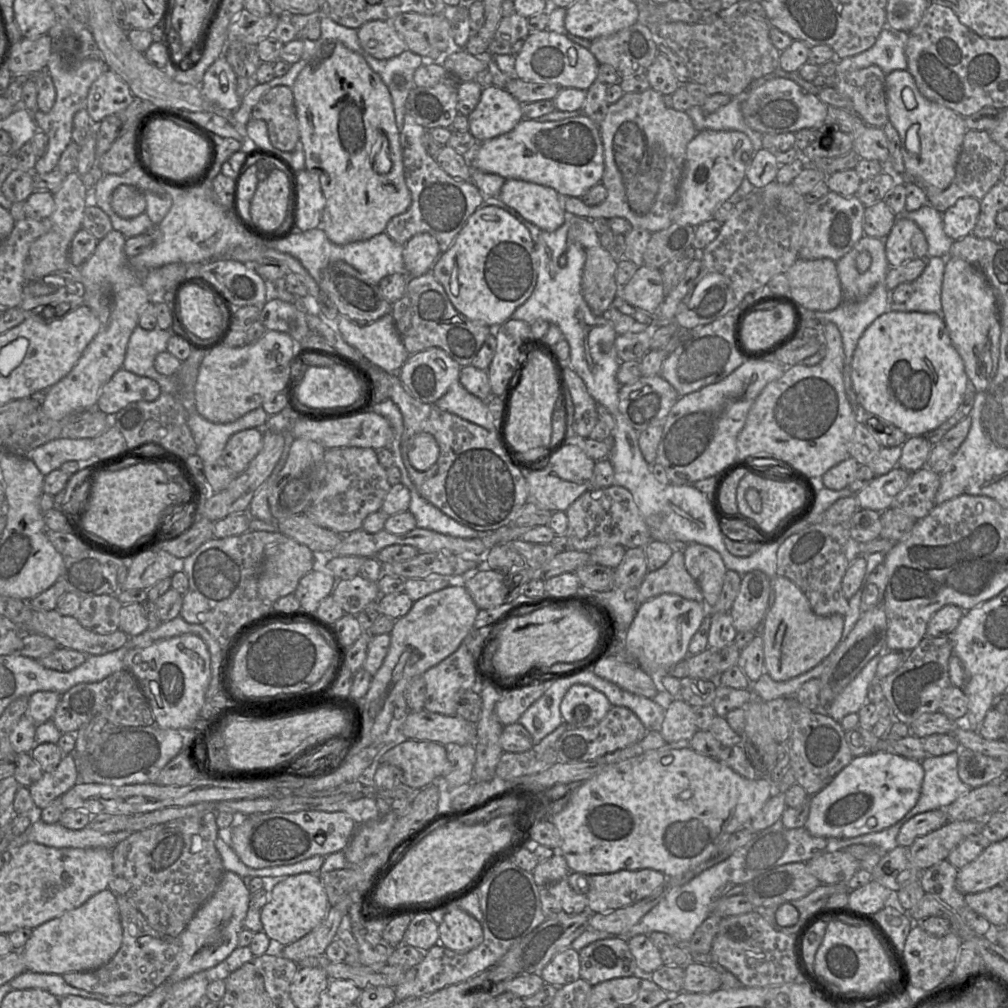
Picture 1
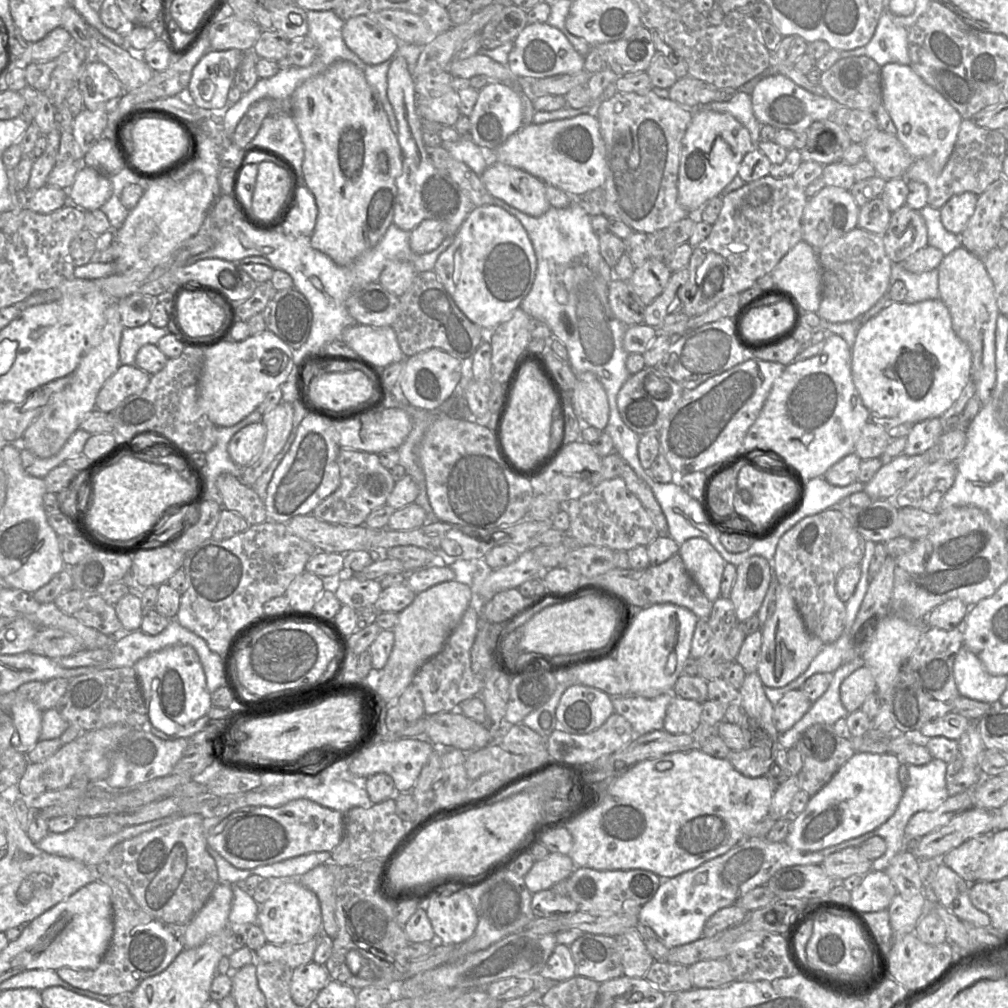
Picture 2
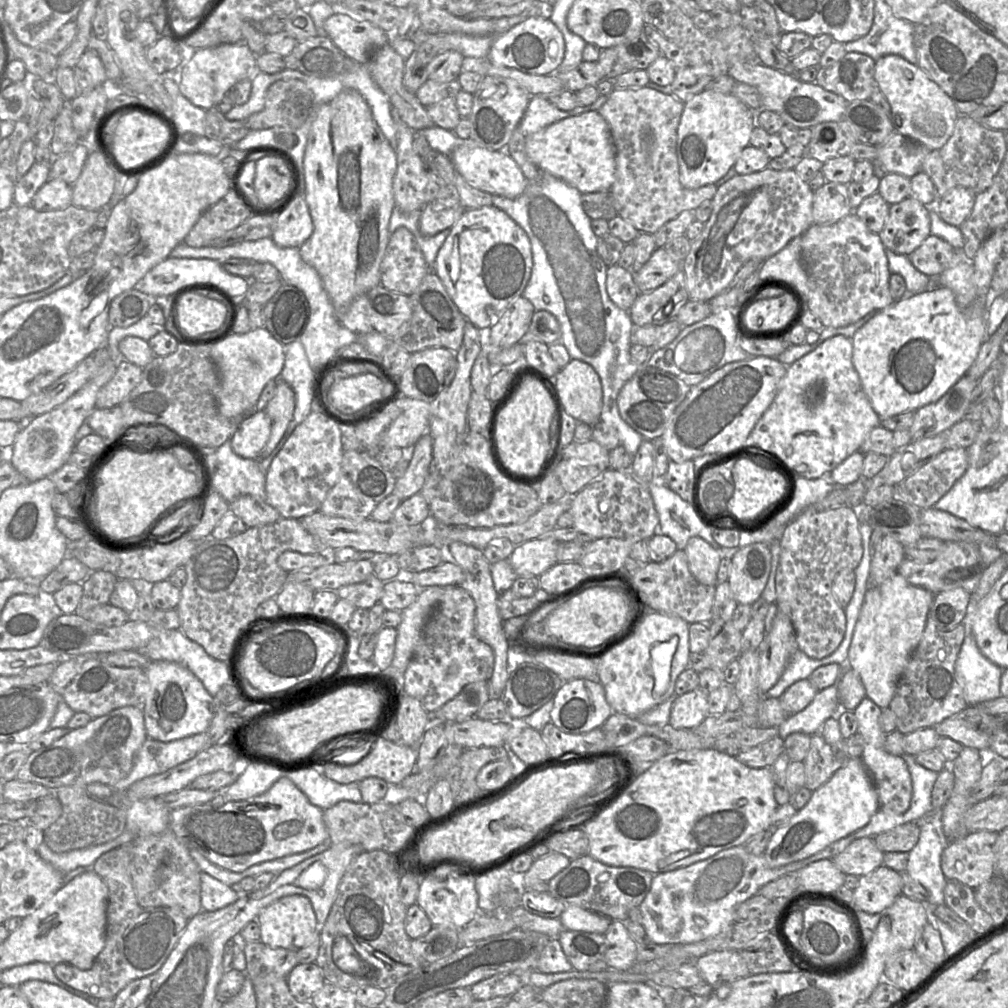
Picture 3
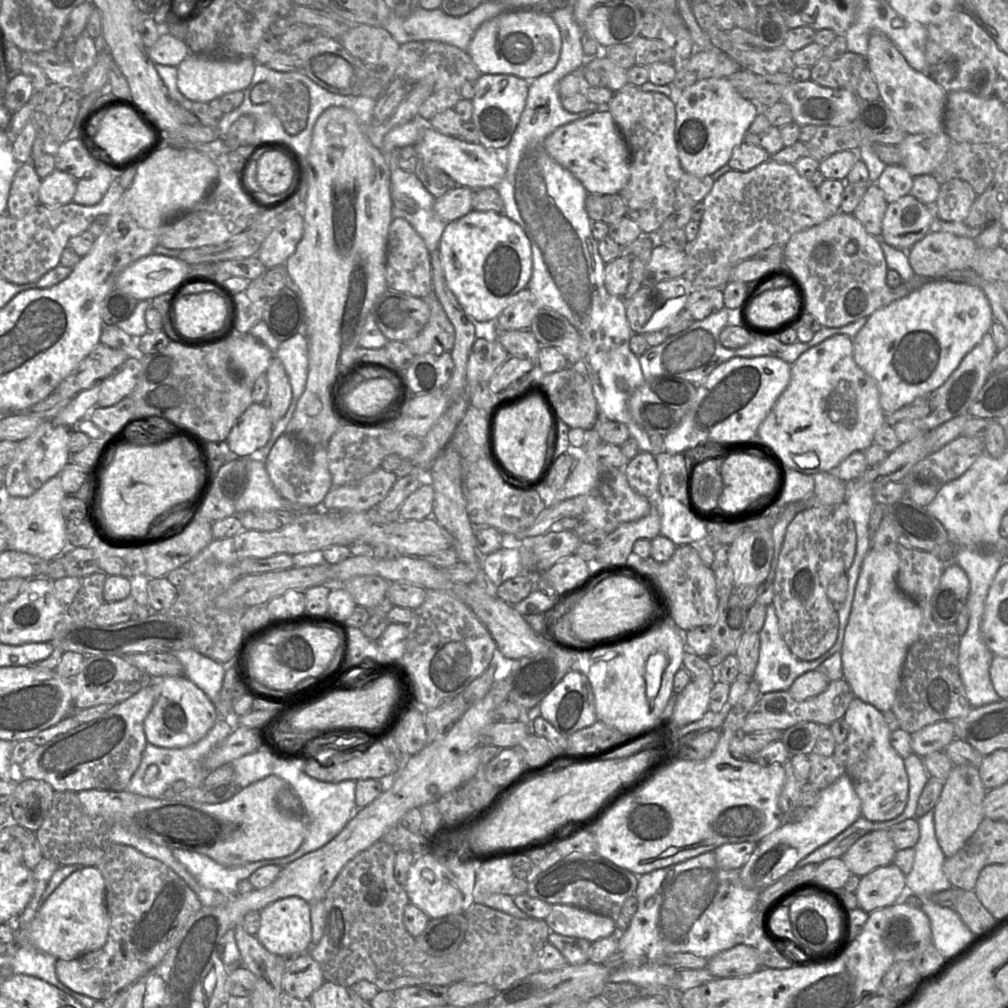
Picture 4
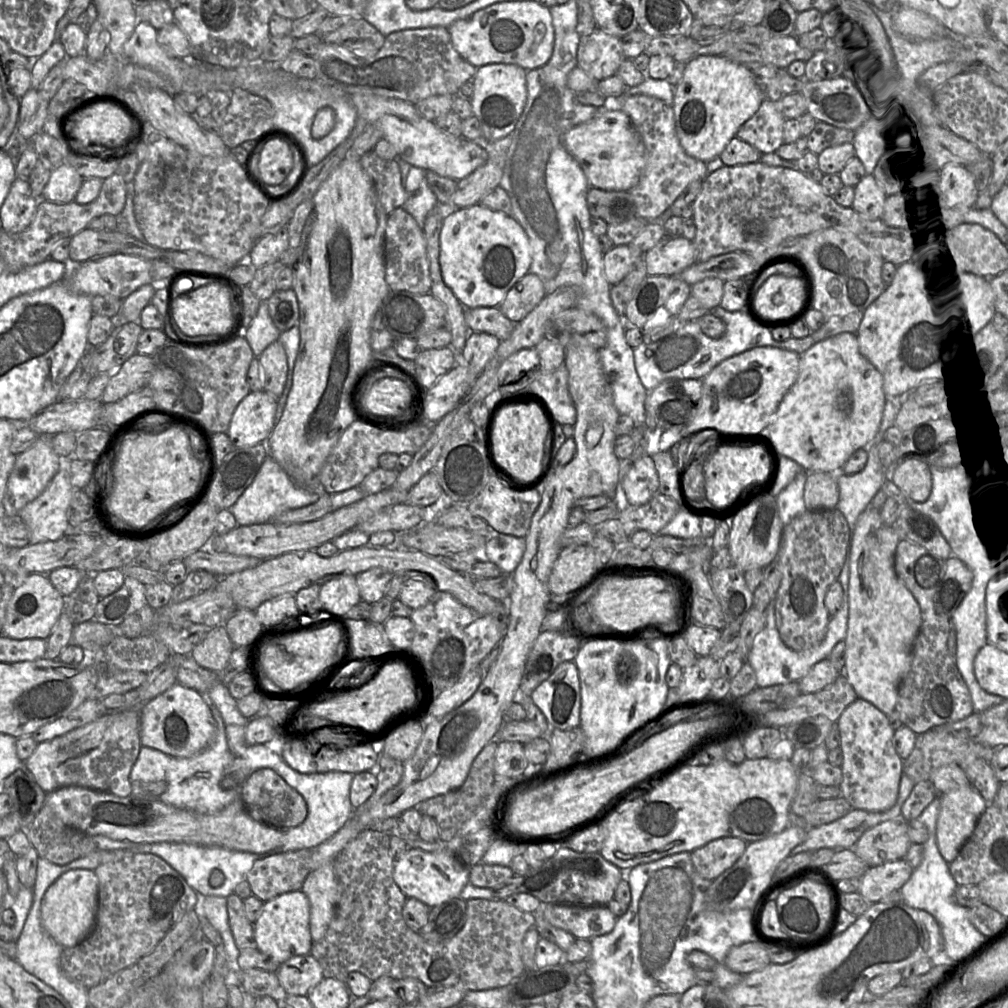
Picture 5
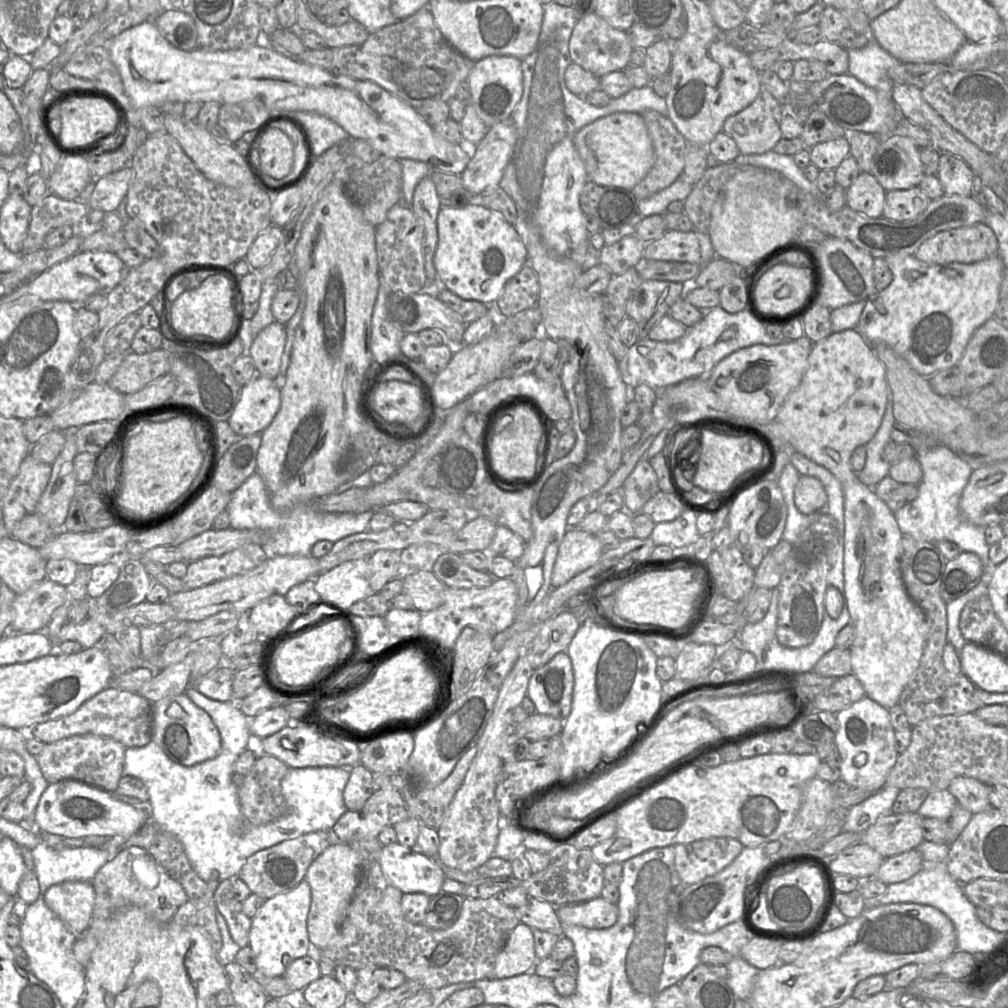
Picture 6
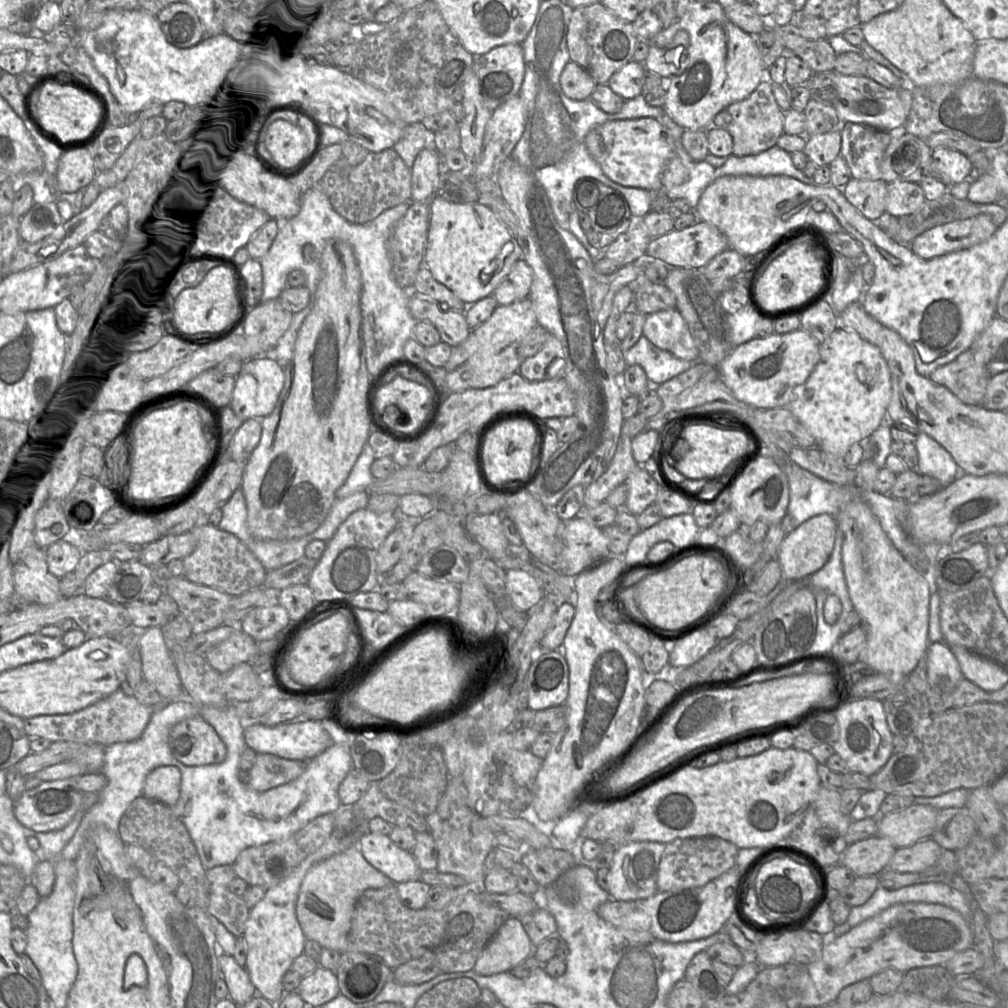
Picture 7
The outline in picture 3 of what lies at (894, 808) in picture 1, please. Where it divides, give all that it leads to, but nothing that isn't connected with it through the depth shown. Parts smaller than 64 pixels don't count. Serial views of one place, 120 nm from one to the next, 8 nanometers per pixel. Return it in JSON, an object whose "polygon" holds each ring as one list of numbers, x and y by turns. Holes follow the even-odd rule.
{"polygon":[[850,758,826,783,812,792,808,803,785,826,772,830,763,853,767,864,780,867,810,857,866,826,879,808,877,791,862,759]]}

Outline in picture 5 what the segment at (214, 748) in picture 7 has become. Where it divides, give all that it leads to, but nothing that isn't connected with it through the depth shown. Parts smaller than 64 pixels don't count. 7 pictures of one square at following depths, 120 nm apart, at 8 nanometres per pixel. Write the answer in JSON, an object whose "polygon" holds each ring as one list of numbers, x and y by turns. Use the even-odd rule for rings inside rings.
{"polygon":[[178,682,140,707,141,745,172,757,188,758,199,753,210,744,215,731,216,723,206,704,206,695]]}

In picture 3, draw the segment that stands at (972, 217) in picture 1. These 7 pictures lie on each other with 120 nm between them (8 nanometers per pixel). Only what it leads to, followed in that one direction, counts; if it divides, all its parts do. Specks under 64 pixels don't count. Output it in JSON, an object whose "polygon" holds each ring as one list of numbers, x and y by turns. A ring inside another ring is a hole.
{"polygon":[[954,187,940,198,934,207,944,222,959,227,972,212,976,195,965,187]]}

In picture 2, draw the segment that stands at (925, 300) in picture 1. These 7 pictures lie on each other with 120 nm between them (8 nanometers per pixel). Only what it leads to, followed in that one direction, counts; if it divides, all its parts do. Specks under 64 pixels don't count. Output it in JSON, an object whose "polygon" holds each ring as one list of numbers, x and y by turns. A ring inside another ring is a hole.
{"polygon":[[892,263,891,277,892,282,901,280,906,286,907,294,903,301,905,303,912,304,939,298,938,268,922,273,912,273,900,263]]}

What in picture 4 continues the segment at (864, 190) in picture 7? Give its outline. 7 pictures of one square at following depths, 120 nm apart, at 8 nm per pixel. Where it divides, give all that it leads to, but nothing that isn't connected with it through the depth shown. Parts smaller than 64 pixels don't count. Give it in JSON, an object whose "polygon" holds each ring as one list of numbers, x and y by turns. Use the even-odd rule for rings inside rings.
{"polygon":[[875,183,869,187,852,215,864,226,872,236,880,239,882,221,887,208,887,201,882,190]]}

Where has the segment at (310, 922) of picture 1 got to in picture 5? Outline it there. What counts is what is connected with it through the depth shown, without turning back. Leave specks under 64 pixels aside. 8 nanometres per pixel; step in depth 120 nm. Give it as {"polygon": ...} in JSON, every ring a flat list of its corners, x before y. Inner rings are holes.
{"polygon":[[302,890,291,891,263,902,254,927,257,949,282,964,294,956,308,955,313,942,310,934,310,903]]}

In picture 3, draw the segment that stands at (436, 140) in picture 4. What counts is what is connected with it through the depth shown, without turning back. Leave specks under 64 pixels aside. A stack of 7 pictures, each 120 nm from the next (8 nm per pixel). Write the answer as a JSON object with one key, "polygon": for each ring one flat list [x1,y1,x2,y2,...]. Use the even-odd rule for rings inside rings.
{"polygon":[[464,144,457,147,450,159,455,171,460,174,471,186,491,195,514,199,526,189,529,181,522,170,505,151,489,150,474,144]]}

